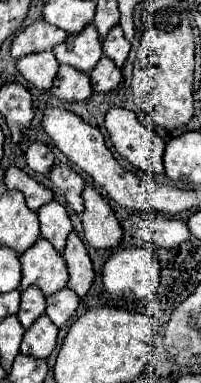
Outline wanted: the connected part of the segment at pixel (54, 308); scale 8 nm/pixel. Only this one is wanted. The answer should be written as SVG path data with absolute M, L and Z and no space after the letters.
M63 288L59 294L53 294L53 298L47 298L45 314L57 328L63 328L65 322L75 314L77 306L79 306L77 294L73 294L73 290L69 288Z

